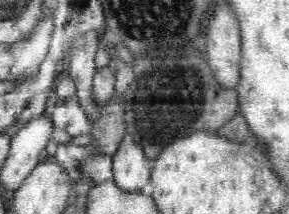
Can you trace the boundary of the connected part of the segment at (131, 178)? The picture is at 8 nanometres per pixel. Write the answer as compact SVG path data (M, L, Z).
M125 137L112 156L113 180L126 192L145 191L153 165L144 148Z

